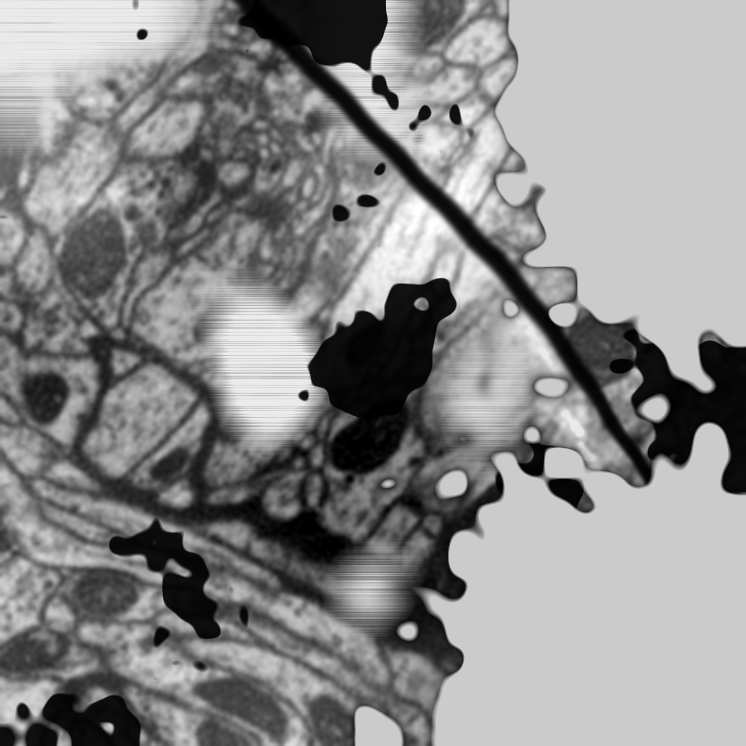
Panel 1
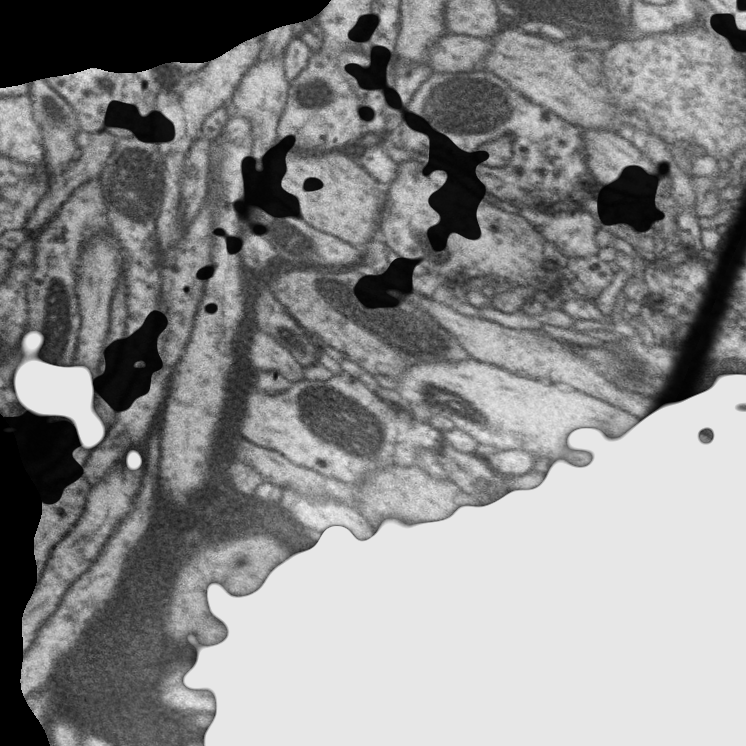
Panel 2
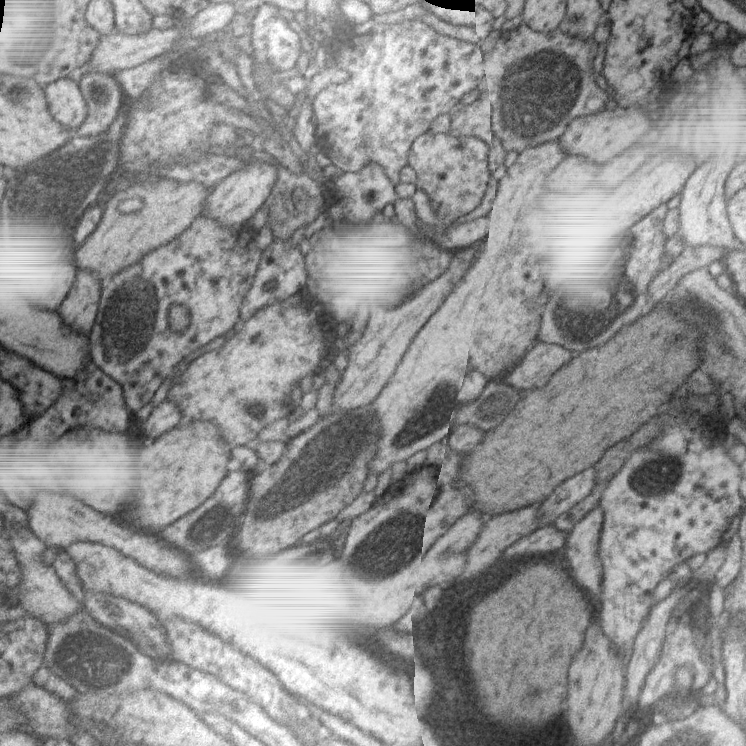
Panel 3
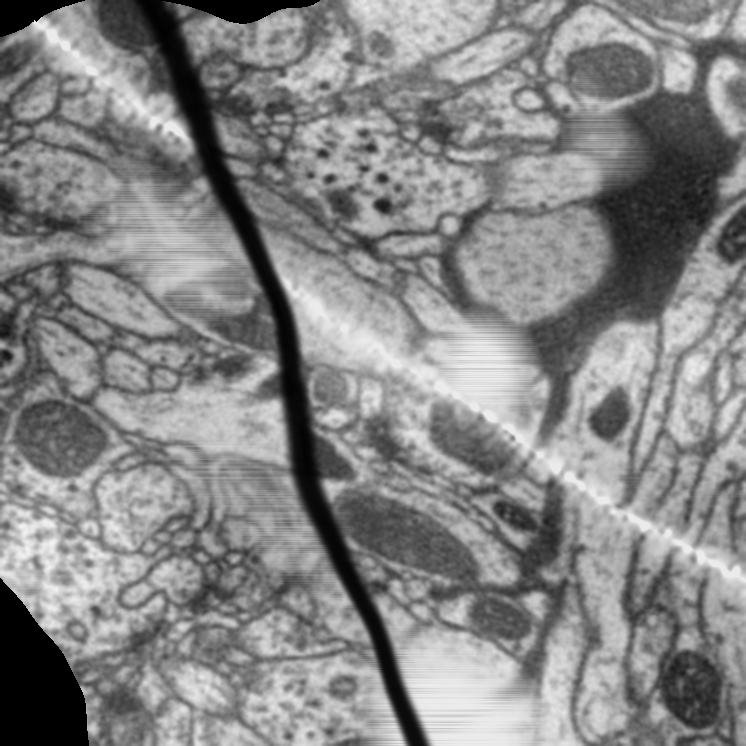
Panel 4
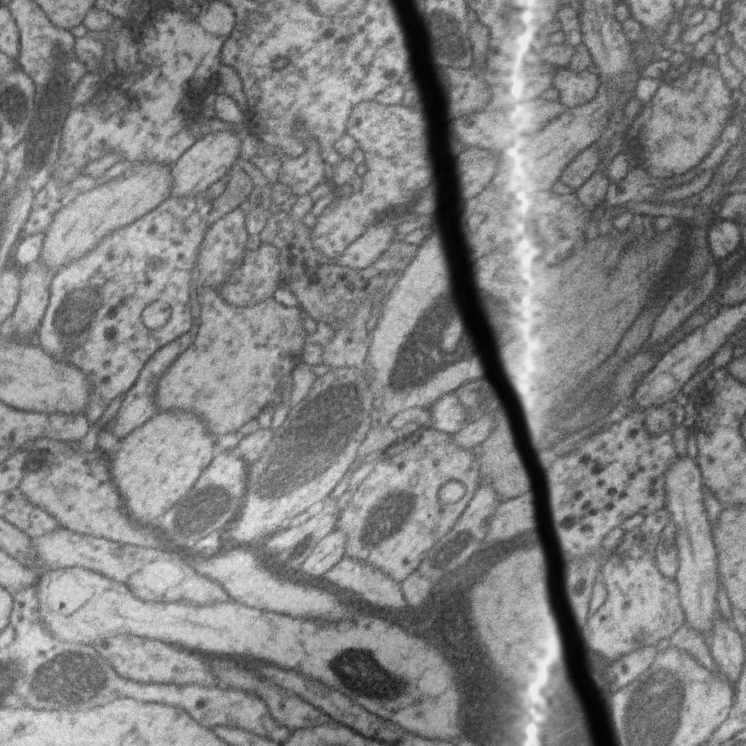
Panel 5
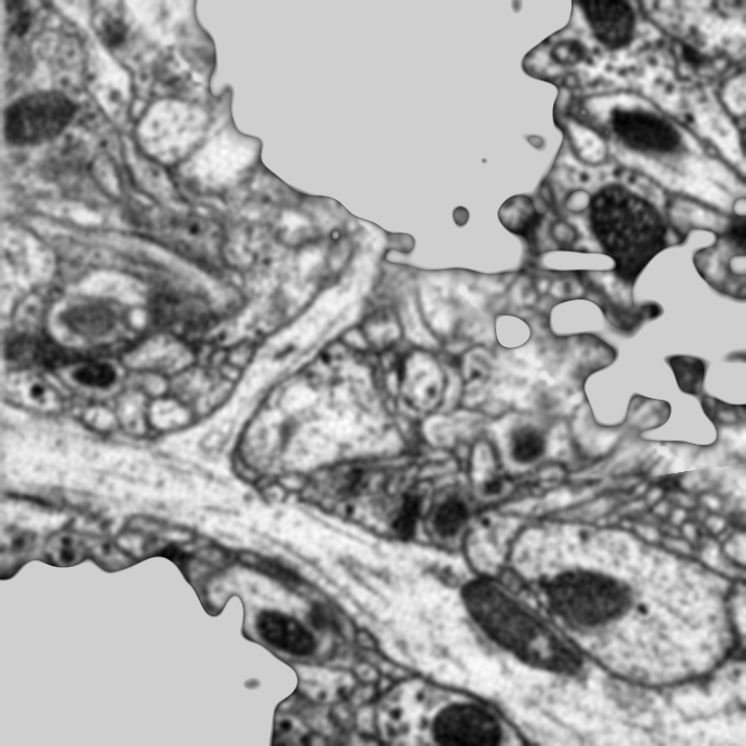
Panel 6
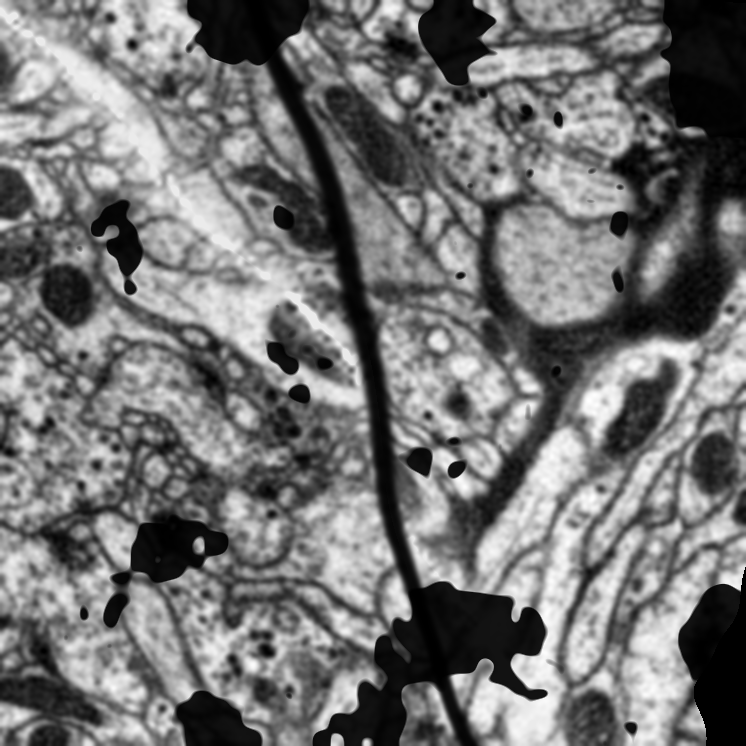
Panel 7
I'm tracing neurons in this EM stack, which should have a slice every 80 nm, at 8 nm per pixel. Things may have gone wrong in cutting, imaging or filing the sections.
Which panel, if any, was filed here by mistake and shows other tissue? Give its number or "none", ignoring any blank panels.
6

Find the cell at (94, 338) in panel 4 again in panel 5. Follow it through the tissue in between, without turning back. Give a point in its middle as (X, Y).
(539, 113)

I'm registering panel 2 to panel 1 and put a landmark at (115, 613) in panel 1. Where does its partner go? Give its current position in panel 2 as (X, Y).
(117, 200)

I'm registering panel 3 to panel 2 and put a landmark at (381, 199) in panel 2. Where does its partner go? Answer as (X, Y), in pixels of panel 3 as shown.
(190, 437)

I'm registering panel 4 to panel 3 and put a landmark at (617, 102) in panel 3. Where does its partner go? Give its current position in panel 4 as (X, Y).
(44, 362)

